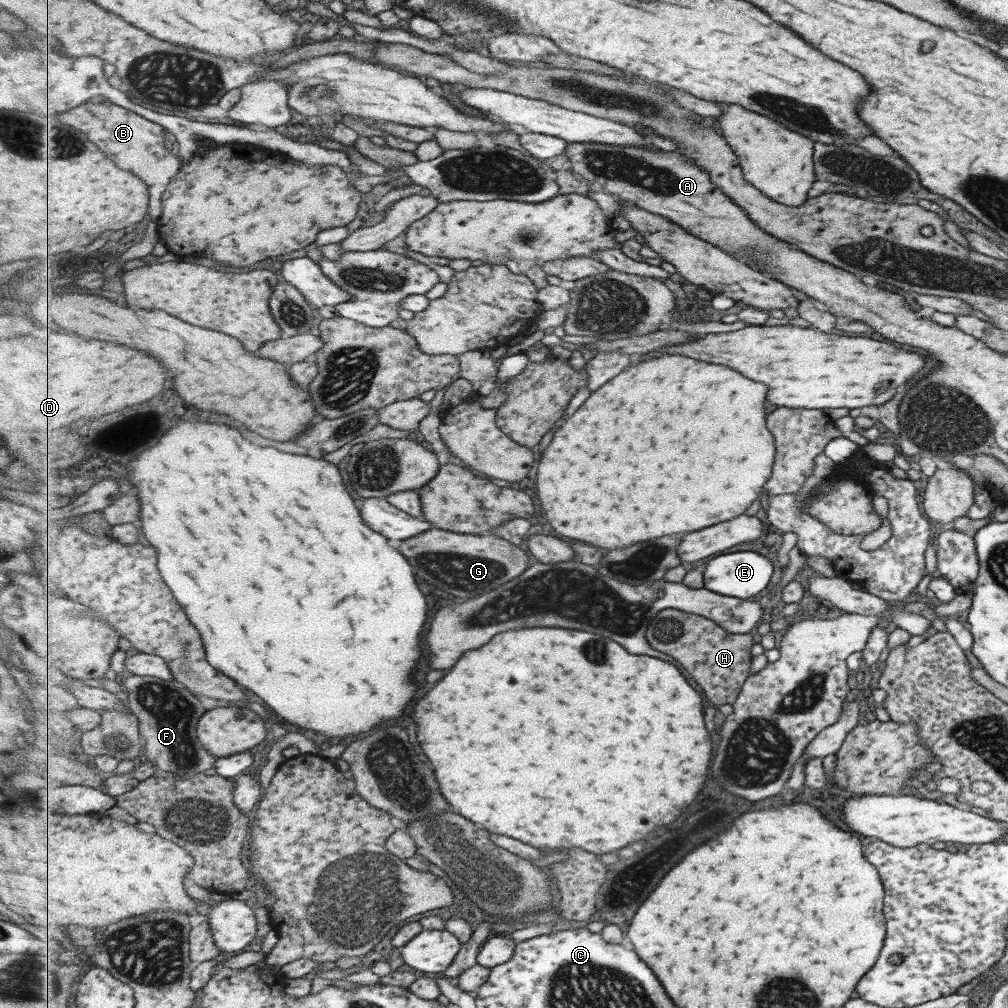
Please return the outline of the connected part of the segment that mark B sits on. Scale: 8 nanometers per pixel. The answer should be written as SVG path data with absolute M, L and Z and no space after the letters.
M108 100L102 103L83 103L69 112L59 114L58 118L63 124L84 132L117 166L131 170L141 180L145 180L151 192L151 216L153 220L161 218L163 192L181 170L181 157L171 154L165 146L166 130L163 126Z

